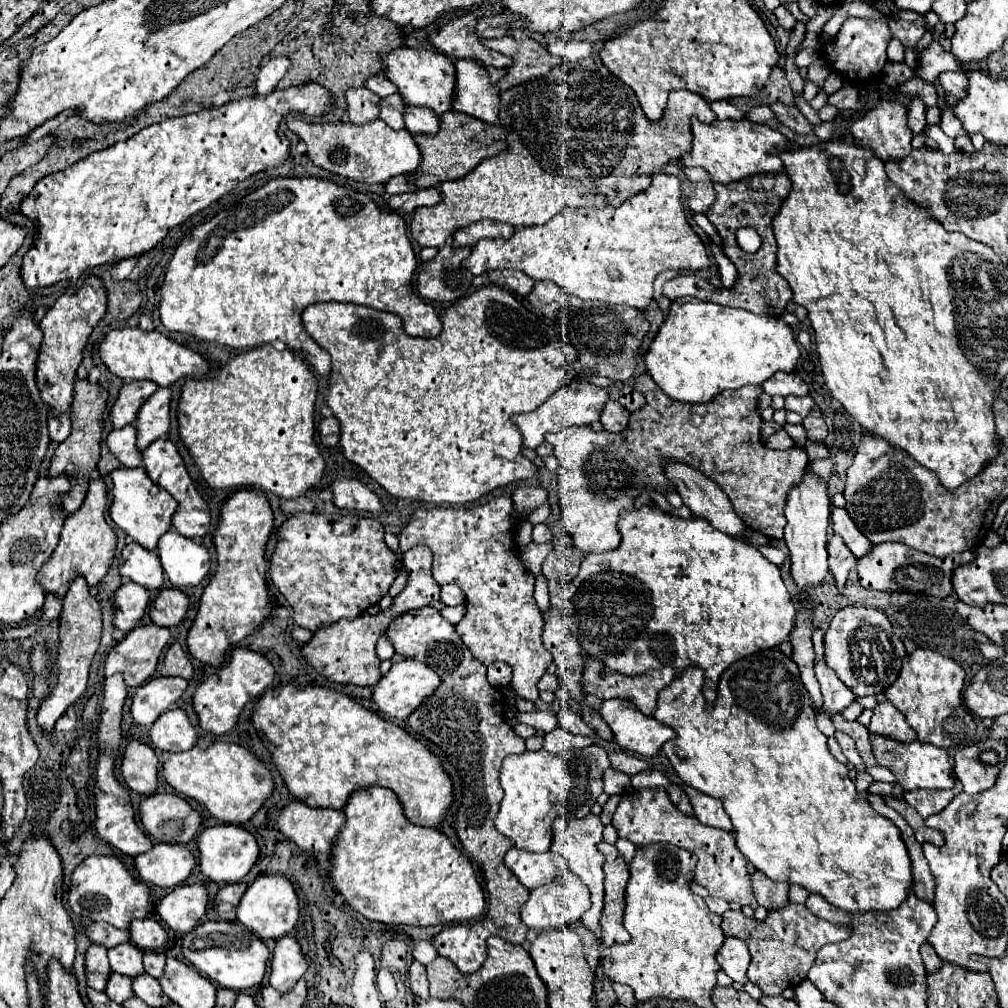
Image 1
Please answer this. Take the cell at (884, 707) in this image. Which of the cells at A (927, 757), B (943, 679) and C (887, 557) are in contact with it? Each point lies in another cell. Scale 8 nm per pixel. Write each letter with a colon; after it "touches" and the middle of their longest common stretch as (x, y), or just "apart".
A: touches (890, 737)
B: touches (902, 715)
C: apart

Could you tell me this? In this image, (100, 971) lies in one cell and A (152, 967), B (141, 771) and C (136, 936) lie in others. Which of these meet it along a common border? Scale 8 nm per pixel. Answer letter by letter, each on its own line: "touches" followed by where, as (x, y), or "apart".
A: apart
B: apart
C: apart

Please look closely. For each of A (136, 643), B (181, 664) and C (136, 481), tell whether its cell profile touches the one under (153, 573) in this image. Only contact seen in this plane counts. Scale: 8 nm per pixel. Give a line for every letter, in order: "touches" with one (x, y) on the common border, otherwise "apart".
A: apart
B: apart
C: touches (141, 545)

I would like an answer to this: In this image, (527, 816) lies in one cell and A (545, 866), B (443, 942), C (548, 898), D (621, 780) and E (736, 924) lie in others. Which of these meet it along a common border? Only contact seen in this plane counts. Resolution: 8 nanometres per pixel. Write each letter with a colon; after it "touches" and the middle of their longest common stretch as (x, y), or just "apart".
A: touches (534, 851)
B: touches (502, 798)
C: apart
D: touches (602, 777)
E: apart

